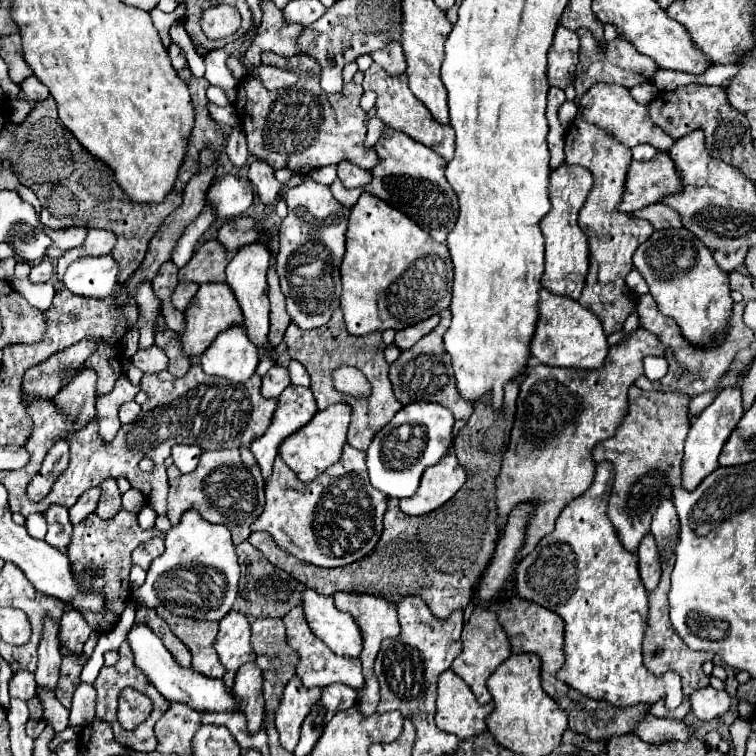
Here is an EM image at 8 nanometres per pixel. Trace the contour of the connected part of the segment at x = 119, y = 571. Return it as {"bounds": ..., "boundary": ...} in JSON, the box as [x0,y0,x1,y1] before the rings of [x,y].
{"bounds":[66,510,166,632],"boundary":[[[120,510],[112,520],[100,520],[96,514],[90,514],[86,520],[82,520],[78,526],[74,526],[72,530],[72,540],[66,548],[66,556],[72,564],[72,574],[74,580],[78,582],[80,590],[86,592],[100,592],[106,598],[106,610],[104,614],[94,614],[94,612],[82,612],[82,616],[86,618],[86,622],[90,624],[90,628],[94,632],[108,632],[114,628],[118,616],[122,614],[128,600],[130,600],[130,584],[128,584],[128,574],[130,574],[130,554],[132,550],[152,538],[164,538],[166,534],[162,534],[158,528],[150,528],[150,530],[142,530],[138,526],[136,514],[130,514],[128,510]]]}

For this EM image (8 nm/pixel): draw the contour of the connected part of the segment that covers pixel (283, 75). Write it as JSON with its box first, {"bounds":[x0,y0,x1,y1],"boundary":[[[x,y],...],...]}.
{"bounds":[246,66,302,90],"boundary":[[[256,66],[256,68],[246,68],[246,74],[258,74],[268,90],[278,90],[292,86],[302,74],[290,72],[284,68],[272,68],[272,66]]]}

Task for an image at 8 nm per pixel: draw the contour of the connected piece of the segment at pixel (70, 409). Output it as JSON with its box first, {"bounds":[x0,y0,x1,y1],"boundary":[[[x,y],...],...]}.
{"bounds":[54,370,96,430],"boundary":[[[84,370],[54,396],[56,408],[62,410],[70,422],[74,422],[74,430],[84,428],[96,416],[94,390],[96,374],[94,370]]]}

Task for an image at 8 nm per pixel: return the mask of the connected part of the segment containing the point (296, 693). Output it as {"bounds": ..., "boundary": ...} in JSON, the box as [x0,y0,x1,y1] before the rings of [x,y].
{"bounds":[276,678,320,752],"boundary":[[[292,678],[280,698],[280,704],[276,708],[276,730],[280,734],[280,744],[294,752],[300,736],[300,726],[318,700],[320,688],[304,688],[298,678]]]}

